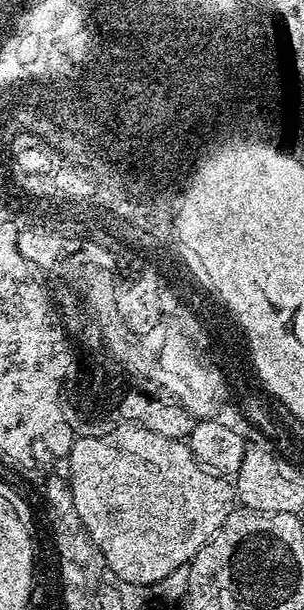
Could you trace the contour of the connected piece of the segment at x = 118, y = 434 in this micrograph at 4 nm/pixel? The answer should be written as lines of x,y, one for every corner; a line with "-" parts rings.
117,423
108,433
101,437
77,437
74,440
68,461
70,475
67,478
69,486
75,495
75,507
79,510
79,519
83,519
83,527
91,535
91,539
99,547
99,551
105,560
106,570
118,577
118,582
126,581
129,587
156,587
163,579
167,579
177,569
186,568
192,561
193,556
207,544
219,531
219,527
229,518
229,514
235,508
235,489
229,485
224,476
209,472
200,465
191,455
188,444
184,440
167,435
157,435
155,431
147,431
147,427
132,423

